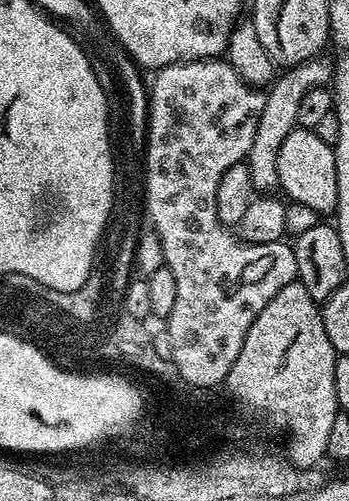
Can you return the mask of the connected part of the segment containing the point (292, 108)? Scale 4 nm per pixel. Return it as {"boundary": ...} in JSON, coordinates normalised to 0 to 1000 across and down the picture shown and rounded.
{"boundary":[[[903,114],[848,134],[811,140],[774,168],[759,184],[756,226],[745,226],[745,242],[734,250],[734,273],[722,273],[722,297],[699,319],[716,347],[716,371],[731,383],[774,385],[797,373],[802,289],[814,289],[814,273],[825,273],[825,265],[854,253],[860,202],[871,202],[871,186],[883,186],[897,174],[937,172],[948,158],[948,128],[943,134],[923,114]]]}

